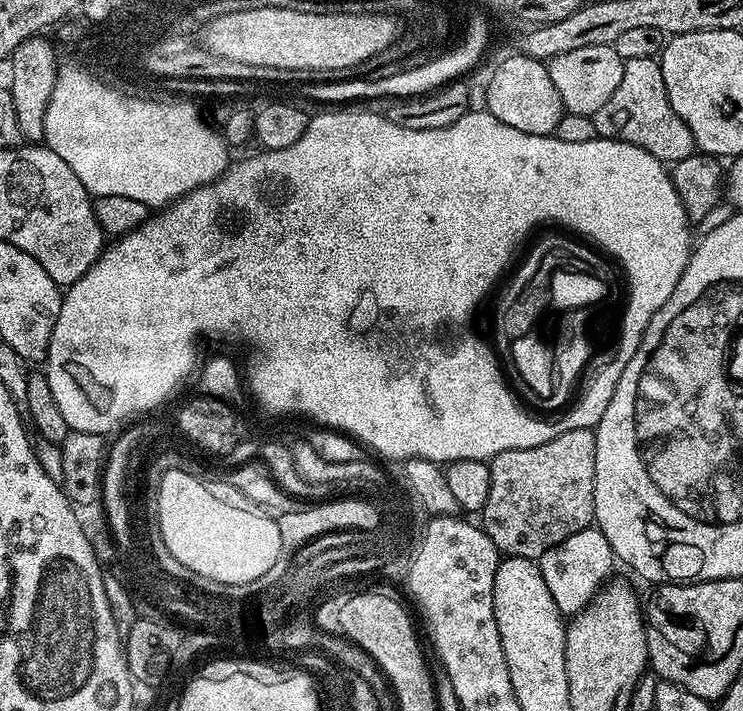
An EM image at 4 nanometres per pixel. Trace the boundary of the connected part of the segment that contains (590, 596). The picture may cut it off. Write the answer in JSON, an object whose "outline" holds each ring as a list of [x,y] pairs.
{"outline":[[[589,526],[578,530],[578,534],[570,534],[570,538],[543,552],[538,563],[558,610],[571,618],[581,612],[596,597],[597,592],[609,583],[613,575],[614,557],[610,542],[606,542],[606,534],[602,534],[595,526]]]}

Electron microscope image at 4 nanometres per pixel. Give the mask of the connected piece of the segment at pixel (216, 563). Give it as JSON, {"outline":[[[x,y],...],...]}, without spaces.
{"outline":[[[178,467],[165,473],[157,494],[157,516],[166,550],[182,566],[190,566],[194,574],[214,578],[214,582],[239,586],[262,578],[274,566],[274,558],[278,558],[282,546],[276,520],[256,510],[239,511],[226,506],[206,491],[201,477],[184,471]]]}

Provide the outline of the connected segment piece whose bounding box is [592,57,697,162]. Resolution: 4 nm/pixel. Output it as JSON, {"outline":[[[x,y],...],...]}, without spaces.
{"outline":[[[653,57],[630,58],[624,61],[622,82],[618,90],[610,94],[610,102],[602,106],[592,117],[597,137],[605,140],[621,140],[623,144],[638,146],[654,158],[665,162],[675,162],[693,155],[697,151],[690,126],[674,114],[666,94],[666,82],[662,82],[659,59]]]}

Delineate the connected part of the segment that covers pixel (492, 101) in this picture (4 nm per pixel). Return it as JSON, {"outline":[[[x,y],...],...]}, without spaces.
{"outline":[[[519,54],[506,57],[493,70],[488,80],[486,111],[498,118],[498,122],[531,136],[553,135],[565,114],[562,98],[558,98],[558,90],[554,90],[554,82],[550,82],[547,63]]]}

